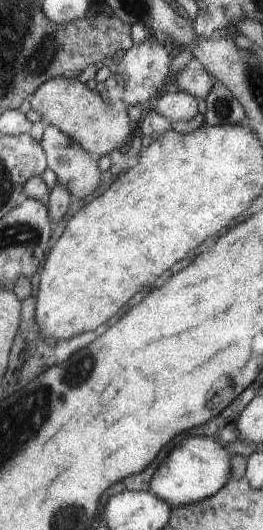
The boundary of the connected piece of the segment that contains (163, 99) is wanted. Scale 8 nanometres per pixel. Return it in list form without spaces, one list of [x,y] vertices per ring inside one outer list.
[[[178,90],[177,92],[163,92],[154,101],[152,107],[170,123],[186,122],[196,116],[197,102],[194,96]]]

